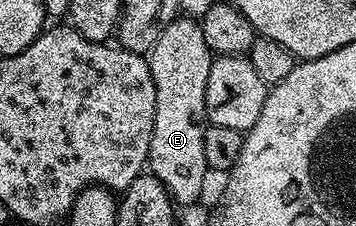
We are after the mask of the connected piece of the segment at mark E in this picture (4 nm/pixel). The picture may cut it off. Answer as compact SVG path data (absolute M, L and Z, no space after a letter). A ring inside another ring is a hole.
M177 16L158 36L147 55L148 67L154 76L154 132L150 136L150 152L147 169L162 185L168 187L173 203L177 207L192 206L204 190L204 177L210 174L206 160L206 140L204 128L208 122L206 112L206 80L210 80L210 68L214 55L206 44L199 21L187 16Z

